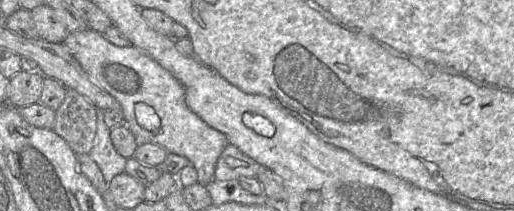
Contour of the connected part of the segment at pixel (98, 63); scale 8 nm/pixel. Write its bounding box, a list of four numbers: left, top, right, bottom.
[63,29,229,186]

